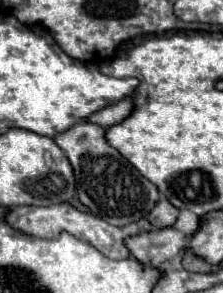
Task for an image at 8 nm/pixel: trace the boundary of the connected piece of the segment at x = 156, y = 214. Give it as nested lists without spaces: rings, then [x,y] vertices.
[[[161,199],[153,211],[149,213],[149,223],[155,227],[155,229],[161,229],[161,227],[173,227],[175,221],[177,221],[177,215],[179,215],[179,209],[173,207],[167,199]]]

